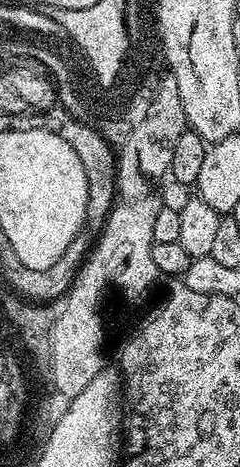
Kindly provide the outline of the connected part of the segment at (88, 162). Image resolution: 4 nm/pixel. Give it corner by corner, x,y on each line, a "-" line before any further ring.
53,107
44,114
44,128
50,129
55,135
67,139
72,149
79,156
83,164
83,171
87,174
87,211
85,212
84,232
90,238
97,238
104,229
105,221
109,217
117,199
117,159
113,148
108,144
100,130
95,131
85,124
82,118
73,118
62,107

